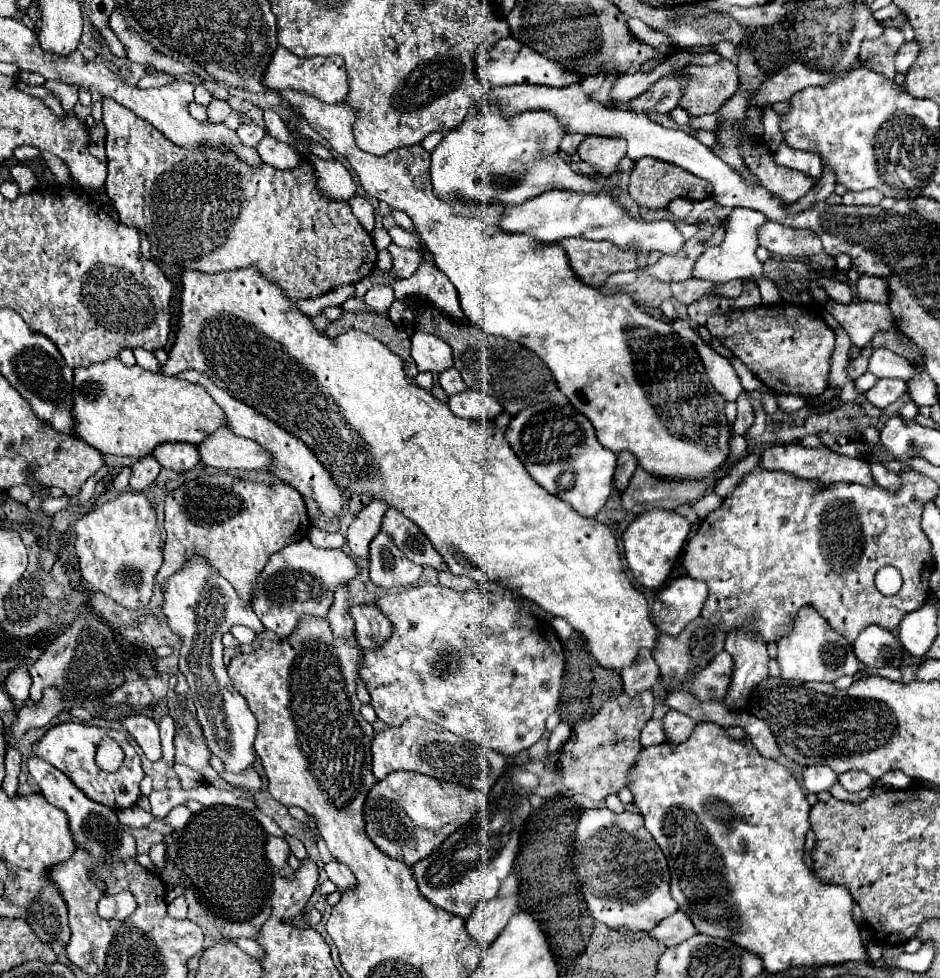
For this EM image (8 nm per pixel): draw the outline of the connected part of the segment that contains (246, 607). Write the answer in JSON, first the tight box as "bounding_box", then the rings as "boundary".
{"bounding_box":[164,560,264,770],"boundary":[[[192,560],[180,572],[168,578],[164,614],[168,618],[170,630],[182,640],[180,672],[188,680],[190,694],[196,706],[196,718],[200,720],[210,752],[226,764],[226,770],[246,770],[254,764],[254,738],[258,722],[250,712],[246,700],[234,690],[234,686],[230,686],[230,678],[222,662],[224,646],[220,638],[222,632],[230,632],[230,626],[234,624],[242,624],[256,634],[264,632],[264,624],[254,614],[252,606],[238,598],[232,584],[212,572],[212,568],[204,560]]]}

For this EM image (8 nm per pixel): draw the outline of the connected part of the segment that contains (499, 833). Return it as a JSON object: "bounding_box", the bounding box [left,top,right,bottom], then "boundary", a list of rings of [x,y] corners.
{"bounding_box":[412,762,536,918],"boundary":[[[508,762],[502,776],[486,794],[482,810],[464,828],[448,836],[440,848],[412,866],[412,876],[416,876],[420,894],[436,908],[452,912],[460,918],[468,918],[476,904],[494,898],[502,880],[512,872],[524,820],[532,814],[530,794],[536,786],[536,774]]]}

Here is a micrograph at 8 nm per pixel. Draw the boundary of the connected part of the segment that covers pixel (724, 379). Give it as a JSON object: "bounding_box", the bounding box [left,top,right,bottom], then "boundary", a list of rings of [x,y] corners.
{"bounding_box":[670,318,742,400],"boundary":[[[676,318],[676,320],[672,320],[670,324],[672,324],[672,328],[674,328],[674,332],[676,332],[678,336],[688,338],[688,340],[696,346],[696,350],[698,350],[702,362],[704,362],[706,374],[708,374],[708,378],[710,378],[710,382],[712,382],[712,386],[724,396],[724,400],[736,400],[738,394],[742,392],[742,386],[740,386],[740,380],[738,380],[734,368],[730,366],[730,362],[728,362],[724,356],[720,356],[718,352],[714,352],[714,350],[696,334],[696,330],[692,330],[692,328],[688,326],[688,322],[684,322],[682,318]]]}

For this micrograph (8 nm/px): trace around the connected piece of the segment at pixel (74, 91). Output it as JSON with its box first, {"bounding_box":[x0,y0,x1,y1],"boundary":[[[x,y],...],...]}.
{"bounding_box":[44,80,78,112],"boundary":[[[46,80],[44,86],[48,90],[52,90],[54,94],[60,96],[60,102],[62,102],[62,108],[66,112],[72,112],[74,104],[78,102],[78,86],[74,84],[64,84],[64,82],[56,82],[56,80]]]}

